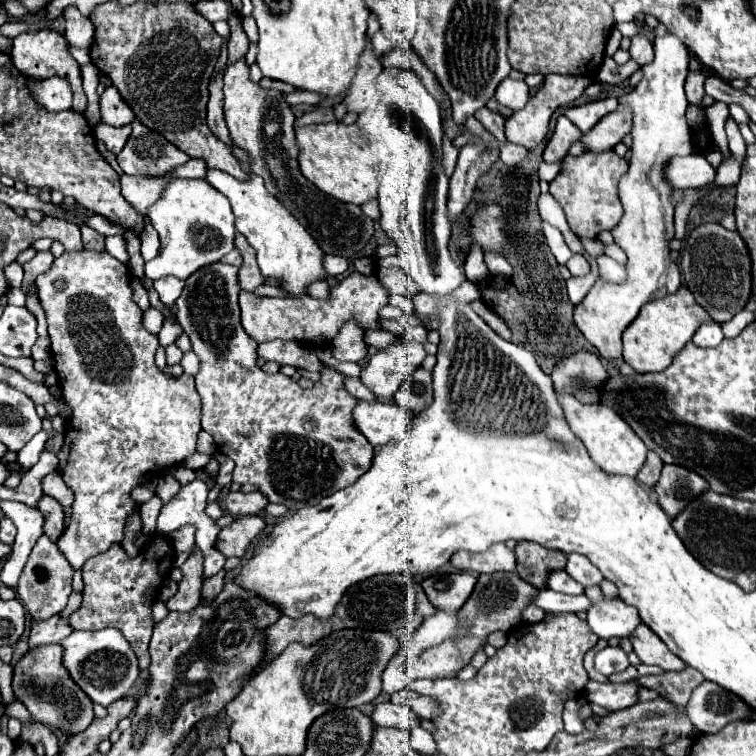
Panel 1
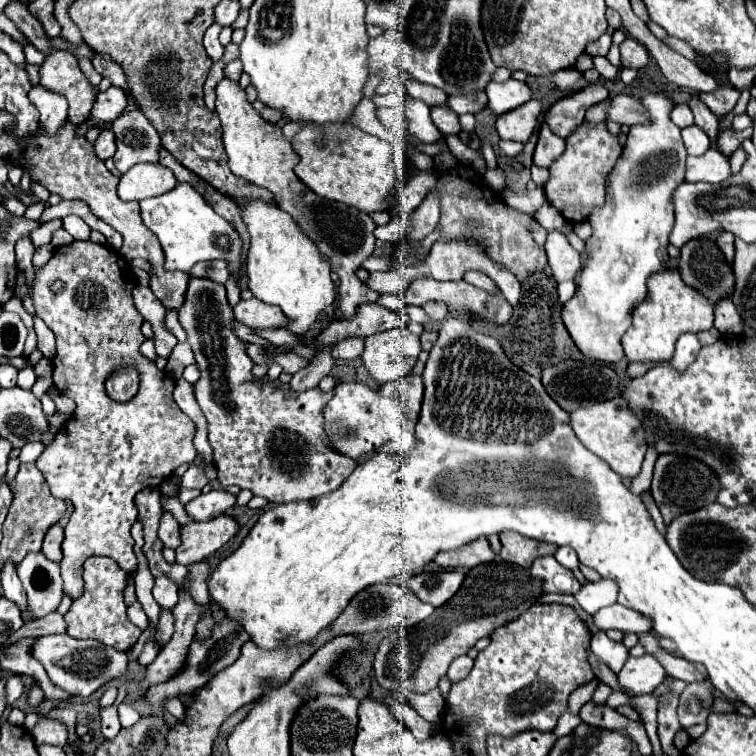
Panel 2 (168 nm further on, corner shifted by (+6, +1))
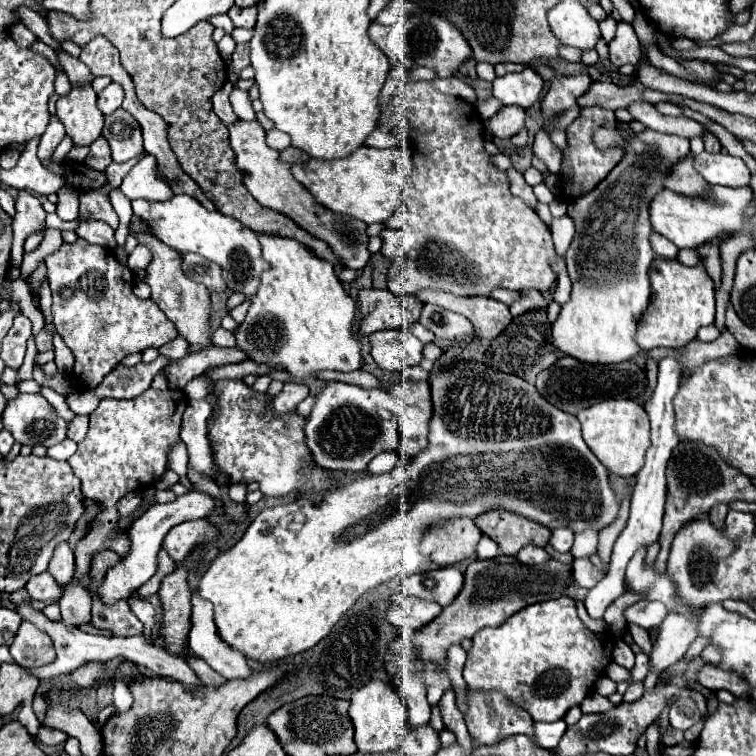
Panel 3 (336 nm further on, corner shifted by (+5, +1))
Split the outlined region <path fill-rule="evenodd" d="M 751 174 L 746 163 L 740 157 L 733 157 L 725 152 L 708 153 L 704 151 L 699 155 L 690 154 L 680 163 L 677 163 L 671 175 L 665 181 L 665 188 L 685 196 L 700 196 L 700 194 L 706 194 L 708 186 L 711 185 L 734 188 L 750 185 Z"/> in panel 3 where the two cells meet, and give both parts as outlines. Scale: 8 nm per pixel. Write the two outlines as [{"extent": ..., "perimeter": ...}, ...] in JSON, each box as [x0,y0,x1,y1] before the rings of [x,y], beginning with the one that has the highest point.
[{"extent":[692,152,751,187],"perimeter":[[[725,152],[692,155],[694,168],[705,179],[708,186],[743,187],[750,185],[751,174],[740,157]]]},{"extent":[665,154,708,196],"perimeter":[[[692,154],[677,163],[665,181],[665,188],[685,196],[700,196],[708,192],[708,184],[694,168]]]}]

